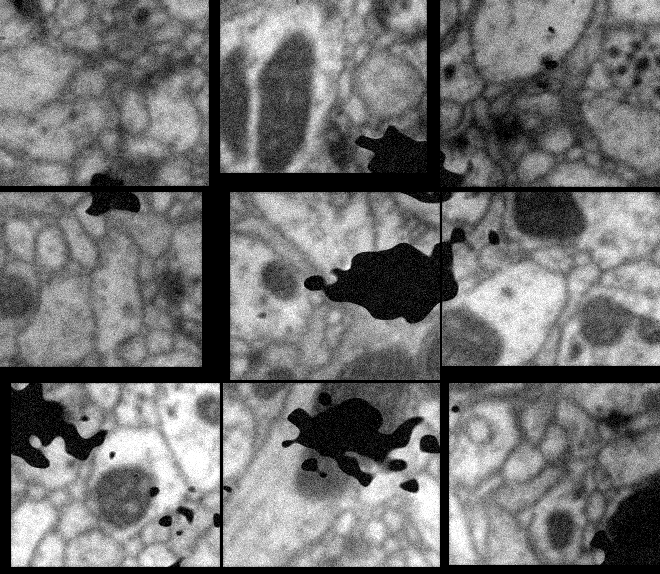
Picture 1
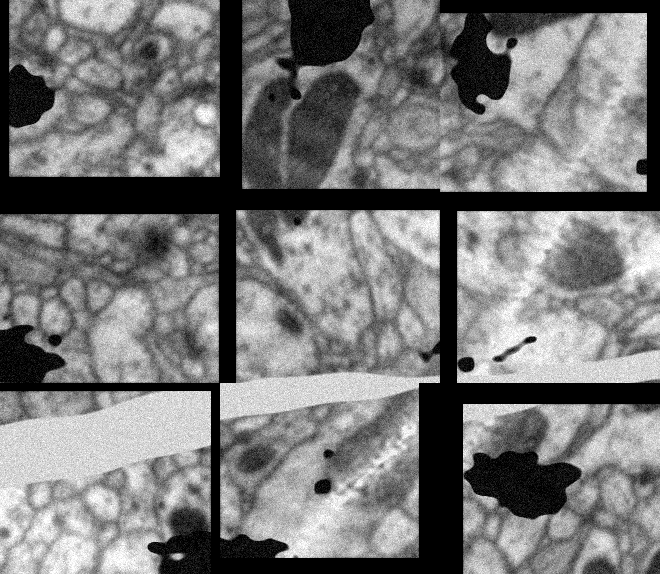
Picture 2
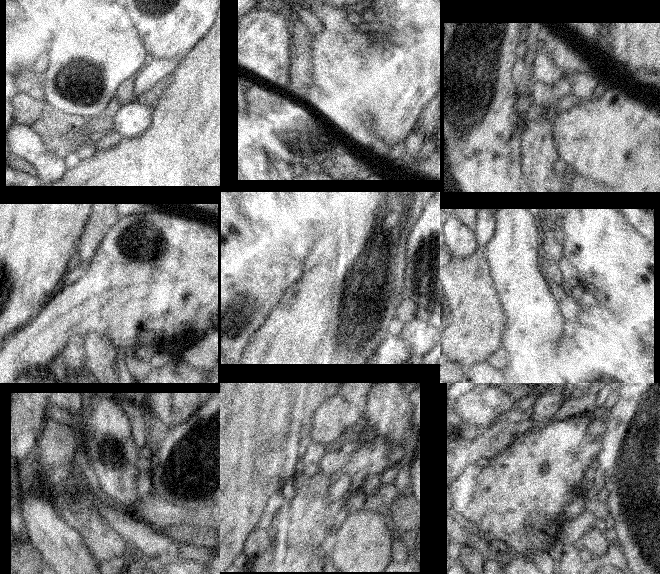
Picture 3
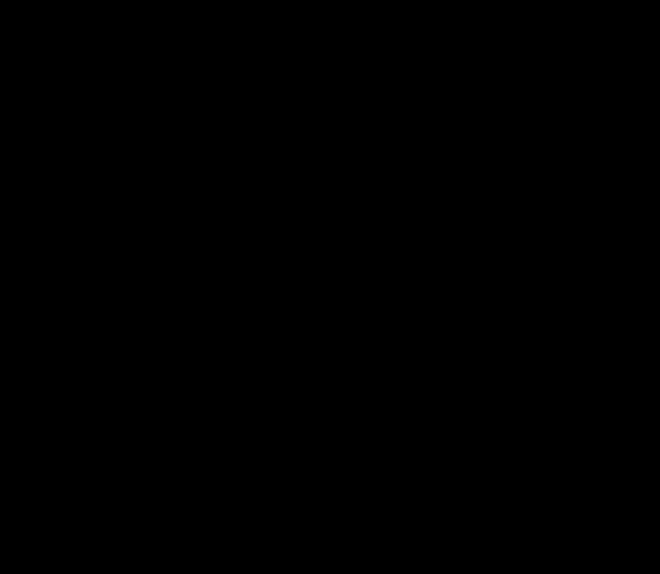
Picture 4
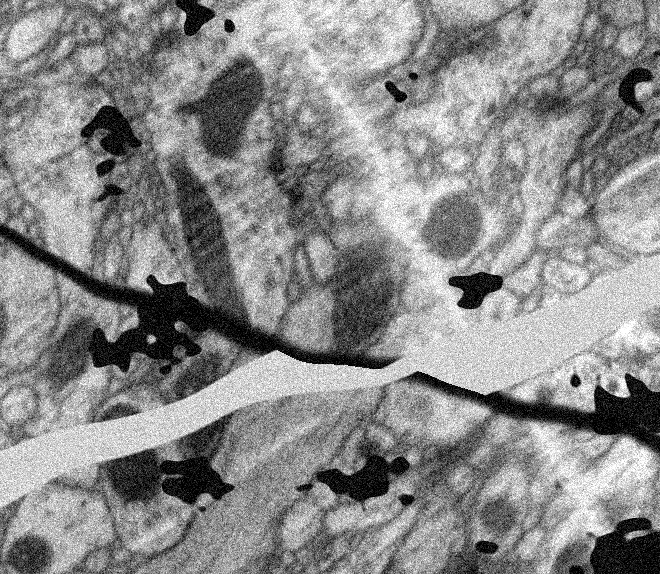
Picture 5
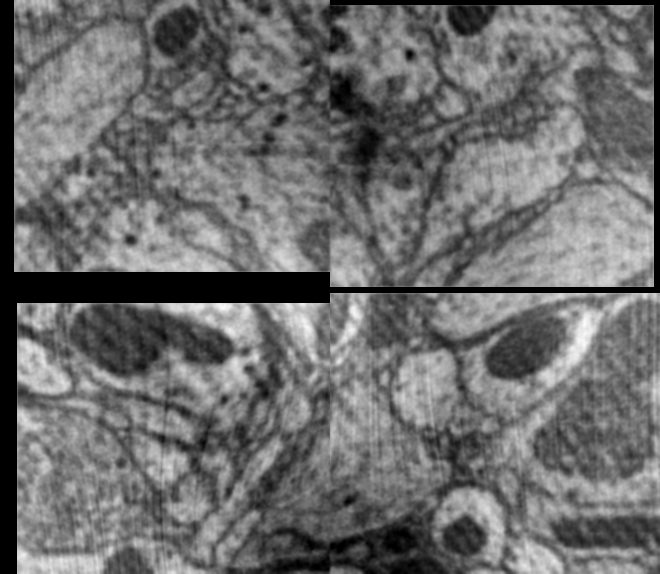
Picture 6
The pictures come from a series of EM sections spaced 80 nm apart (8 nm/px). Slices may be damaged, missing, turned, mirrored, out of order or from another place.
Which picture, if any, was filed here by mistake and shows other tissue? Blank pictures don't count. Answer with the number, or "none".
6

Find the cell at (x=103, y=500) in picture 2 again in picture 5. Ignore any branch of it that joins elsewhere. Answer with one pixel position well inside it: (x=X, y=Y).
(x=18, y=405)

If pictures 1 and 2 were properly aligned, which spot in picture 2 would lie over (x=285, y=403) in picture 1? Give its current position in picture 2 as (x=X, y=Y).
(x=277, y=476)

